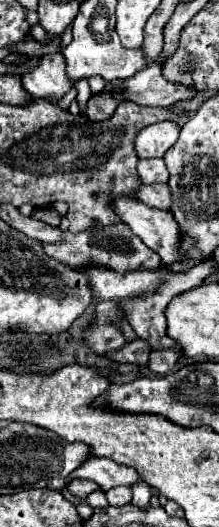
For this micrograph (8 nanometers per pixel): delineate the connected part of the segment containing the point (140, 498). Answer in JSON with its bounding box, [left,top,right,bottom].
[131,481,151,507]

